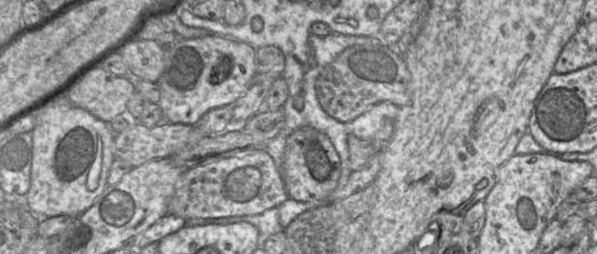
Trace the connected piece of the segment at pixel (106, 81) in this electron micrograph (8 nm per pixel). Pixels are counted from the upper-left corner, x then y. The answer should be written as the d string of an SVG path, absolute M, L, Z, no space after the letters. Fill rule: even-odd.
M98 67L81 76L62 97L67 96L74 105L110 123L127 110L127 102L135 91L129 78Z

